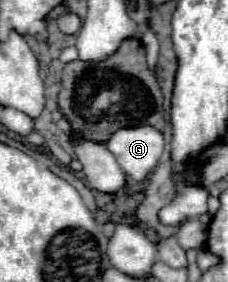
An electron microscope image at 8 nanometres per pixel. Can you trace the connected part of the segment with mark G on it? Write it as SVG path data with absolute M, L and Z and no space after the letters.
M132 126L116 130L106 146L130 178L144 180L164 152L164 136L154 126Z

